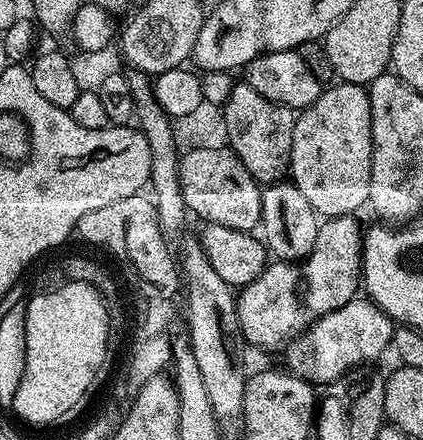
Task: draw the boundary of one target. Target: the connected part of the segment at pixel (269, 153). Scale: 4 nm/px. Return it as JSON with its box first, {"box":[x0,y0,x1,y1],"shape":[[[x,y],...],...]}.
{"box":[223,81,296,185],"shape":[[[236,81],[232,84],[230,101],[226,101],[223,111],[229,134],[228,147],[242,161],[242,165],[246,165],[248,172],[261,185],[281,182],[289,174],[292,162],[292,138],[296,124],[292,108],[270,101],[270,97],[262,97],[262,93],[258,93],[258,89],[254,89],[247,81]]]}

